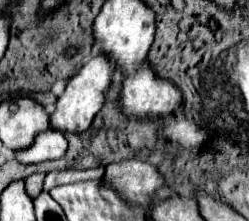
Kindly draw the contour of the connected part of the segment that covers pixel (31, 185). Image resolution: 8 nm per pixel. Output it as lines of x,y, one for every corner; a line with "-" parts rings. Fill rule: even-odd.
32,174
26,178
26,190
32,198
36,198
42,192
42,184
44,184
44,174

